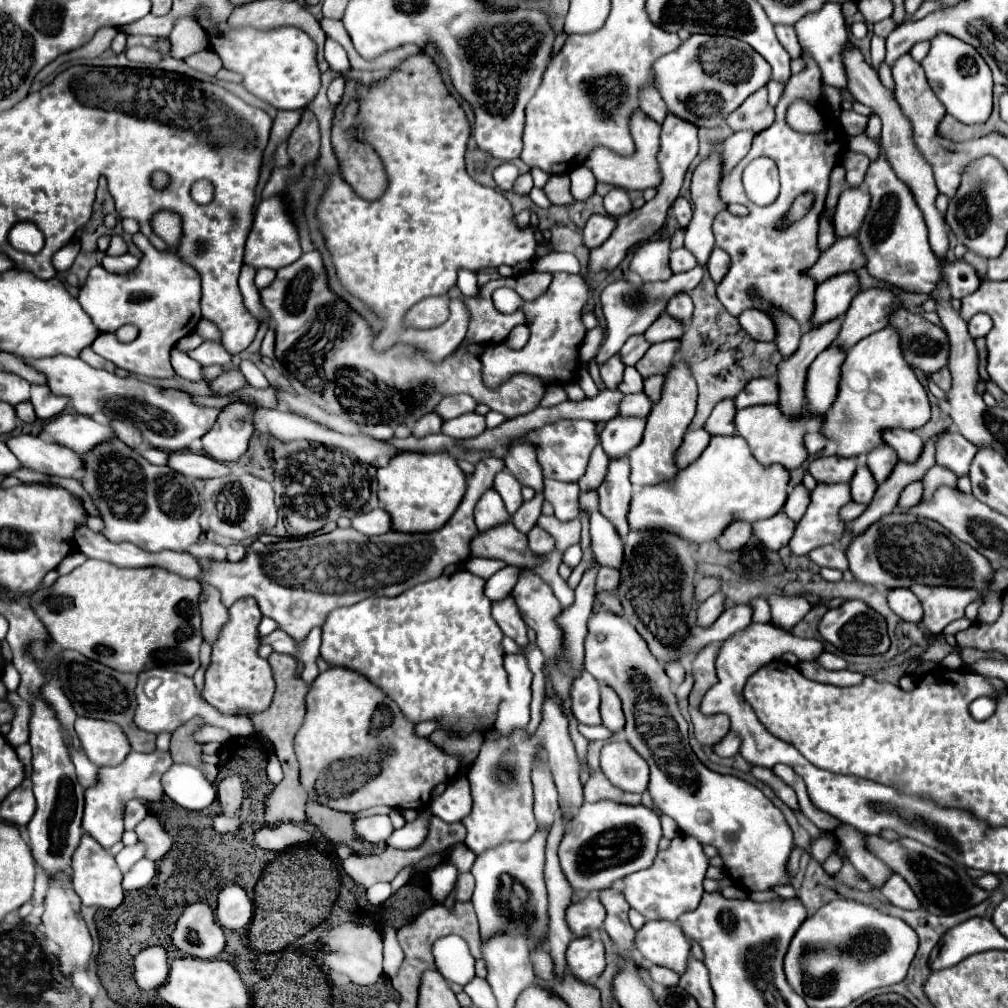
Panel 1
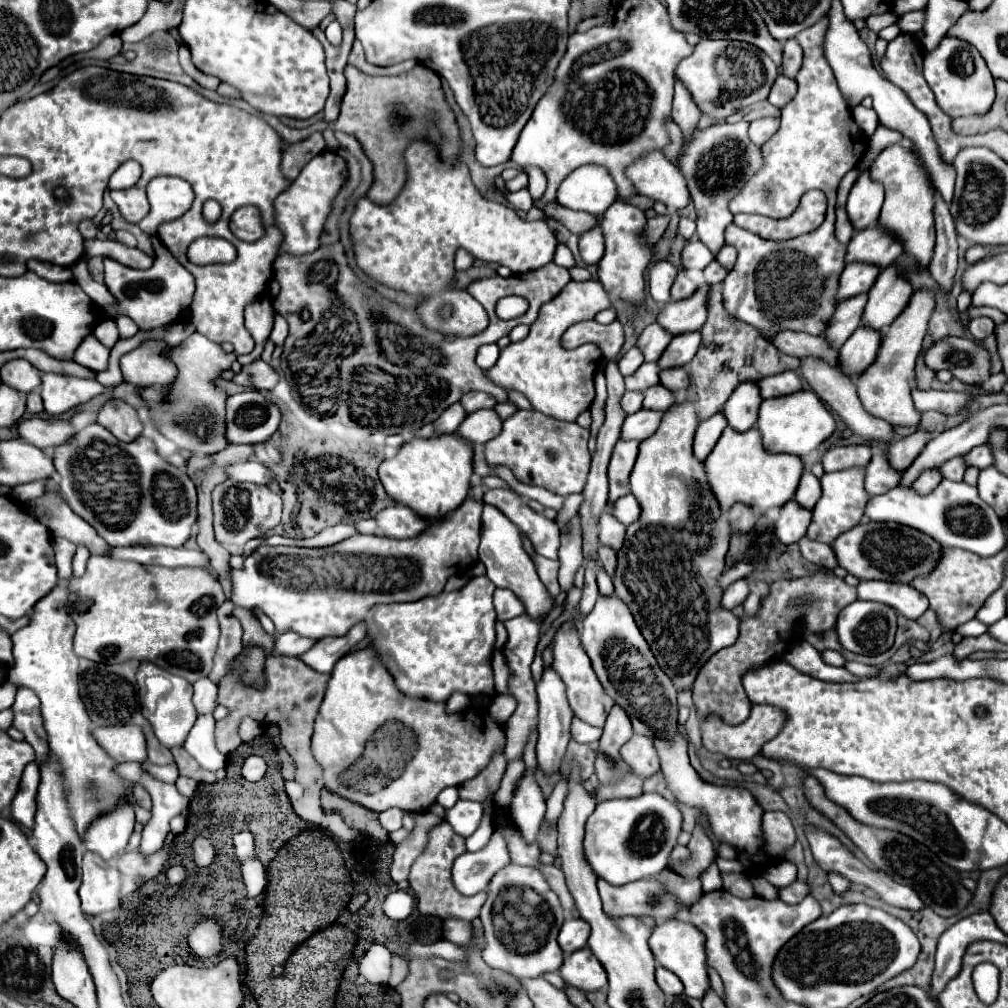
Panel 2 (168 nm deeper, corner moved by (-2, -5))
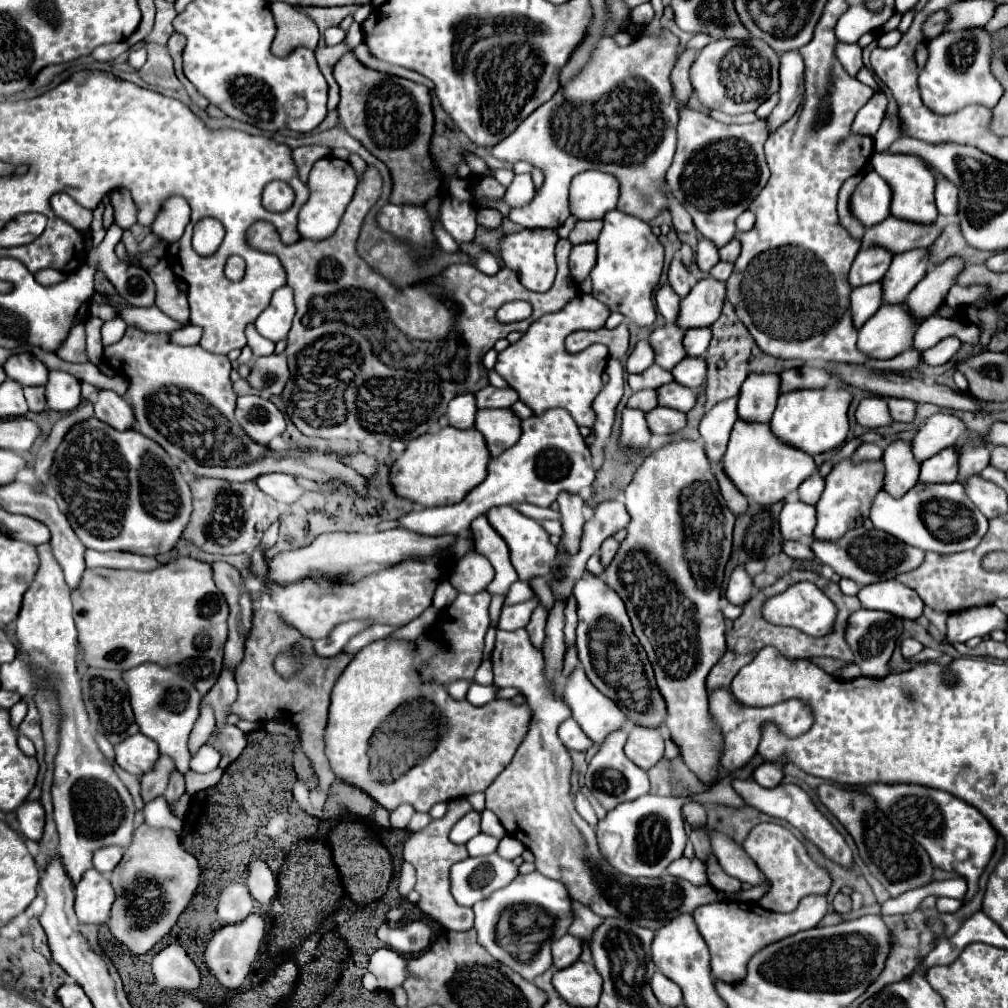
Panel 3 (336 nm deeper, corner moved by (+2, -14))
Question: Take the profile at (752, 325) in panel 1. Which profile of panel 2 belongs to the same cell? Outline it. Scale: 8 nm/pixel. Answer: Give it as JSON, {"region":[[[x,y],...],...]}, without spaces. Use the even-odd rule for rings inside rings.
{"region":[[[779,331],[775,337],[769,337],[769,343],[773,343],[779,351],[793,357],[815,355],[833,367],[837,365],[837,351],[829,349],[825,339],[821,337],[813,337],[813,335],[797,333],[797,331]]]}

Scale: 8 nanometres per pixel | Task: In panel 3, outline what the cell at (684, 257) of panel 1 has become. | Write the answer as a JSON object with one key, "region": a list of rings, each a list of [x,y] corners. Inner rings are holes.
{"region":[[[701,238],[699,244],[697,244],[697,254],[695,254],[695,260],[697,260],[697,266],[705,272],[709,272],[717,262],[719,262],[719,250],[717,246],[707,240],[707,238]]]}

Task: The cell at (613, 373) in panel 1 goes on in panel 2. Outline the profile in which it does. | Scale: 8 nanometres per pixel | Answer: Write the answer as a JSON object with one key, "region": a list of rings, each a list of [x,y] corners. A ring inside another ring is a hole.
{"region":[[[631,347],[631,349],[619,359],[617,365],[619,365],[621,375],[623,375],[623,377],[629,377],[629,375],[635,373],[635,369],[637,369],[641,363],[643,363],[643,357],[641,357],[639,349],[637,349],[637,347]]]}

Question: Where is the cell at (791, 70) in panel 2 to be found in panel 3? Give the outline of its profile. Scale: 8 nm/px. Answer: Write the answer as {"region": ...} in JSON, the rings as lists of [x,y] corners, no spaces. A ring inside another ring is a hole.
{"region":[[[789,50],[781,54],[781,68],[779,68],[779,78],[781,78],[781,90],[779,90],[779,104],[775,106],[773,114],[767,118],[769,130],[775,130],[781,126],[785,120],[789,120],[795,110],[801,106],[803,92],[805,92],[805,80],[803,80],[803,58],[799,50]]]}

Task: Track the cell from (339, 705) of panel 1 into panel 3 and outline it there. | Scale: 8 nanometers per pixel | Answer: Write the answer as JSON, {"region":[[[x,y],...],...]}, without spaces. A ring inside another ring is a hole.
{"region":[[[387,638],[375,640],[355,654],[333,688],[329,726],[325,730],[325,754],[337,778],[361,786],[387,810],[395,810],[399,804],[409,802],[417,812],[429,812],[437,802],[485,792],[485,788],[505,770],[527,736],[531,710],[527,704],[513,704],[513,700],[495,700],[485,706],[473,706],[467,700],[453,700],[443,684],[433,680],[425,682],[421,678],[413,652],[413,642]],[[371,736],[381,738],[381,752],[369,752],[369,762],[363,766],[363,752],[371,748]],[[369,766],[373,766],[377,778],[389,778],[389,782],[377,782],[369,774]]]}

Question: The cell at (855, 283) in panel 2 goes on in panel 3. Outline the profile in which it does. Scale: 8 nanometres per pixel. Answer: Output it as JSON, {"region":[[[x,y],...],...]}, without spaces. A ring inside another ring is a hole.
{"region":[[[869,246],[865,250],[859,250],[849,272],[851,286],[855,288],[861,284],[883,280],[891,260],[893,260],[893,254],[881,246]]]}

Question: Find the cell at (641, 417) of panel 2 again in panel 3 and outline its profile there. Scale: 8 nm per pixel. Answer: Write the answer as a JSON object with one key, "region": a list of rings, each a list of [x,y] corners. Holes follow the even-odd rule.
{"region":[[[657,406],[655,410],[647,412],[647,418],[649,418],[649,428],[653,430],[653,434],[673,434],[683,430],[687,424],[685,412],[665,408],[665,406]]]}

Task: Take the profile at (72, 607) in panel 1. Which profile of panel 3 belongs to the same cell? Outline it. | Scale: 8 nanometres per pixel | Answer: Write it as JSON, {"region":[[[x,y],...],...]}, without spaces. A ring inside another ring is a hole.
{"region":[[[179,556],[151,572],[93,568],[83,572],[83,580],[71,598],[79,642],[85,648],[85,660],[89,666],[127,670],[143,662],[157,662],[159,666],[171,668],[175,674],[183,674],[183,678],[193,682],[201,694],[207,694],[217,682],[223,670],[229,608],[225,596],[213,582],[211,564]]]}

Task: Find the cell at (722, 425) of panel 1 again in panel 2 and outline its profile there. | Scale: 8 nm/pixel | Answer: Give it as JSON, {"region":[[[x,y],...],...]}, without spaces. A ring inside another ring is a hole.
{"region":[[[745,383],[739,385],[729,401],[723,405],[721,413],[727,419],[727,425],[739,433],[745,429],[751,429],[757,421],[757,405],[761,403],[761,397],[757,397],[757,385]]]}

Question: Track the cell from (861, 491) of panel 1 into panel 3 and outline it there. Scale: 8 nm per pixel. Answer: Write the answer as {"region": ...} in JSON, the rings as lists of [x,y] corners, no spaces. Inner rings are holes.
{"region":[[[895,440],[885,448],[883,454],[885,464],[885,490],[895,496],[905,494],[919,480],[921,464],[913,458],[911,442]]]}

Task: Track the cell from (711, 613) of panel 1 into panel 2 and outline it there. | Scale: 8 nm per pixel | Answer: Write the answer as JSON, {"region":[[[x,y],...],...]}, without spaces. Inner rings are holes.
{"region":[[[739,579],[739,581],[731,583],[731,585],[725,589],[723,599],[721,599],[721,607],[723,607],[723,609],[733,609],[733,607],[741,605],[747,595],[749,595],[749,585],[747,585],[745,579]]]}

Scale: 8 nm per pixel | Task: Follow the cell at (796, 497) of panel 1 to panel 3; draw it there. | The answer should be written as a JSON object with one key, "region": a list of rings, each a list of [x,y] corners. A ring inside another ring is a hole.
{"region":[[[813,472],[801,486],[799,486],[799,500],[801,502],[809,502],[809,504],[817,504],[817,500],[821,498],[825,490],[825,478],[819,472]]]}

